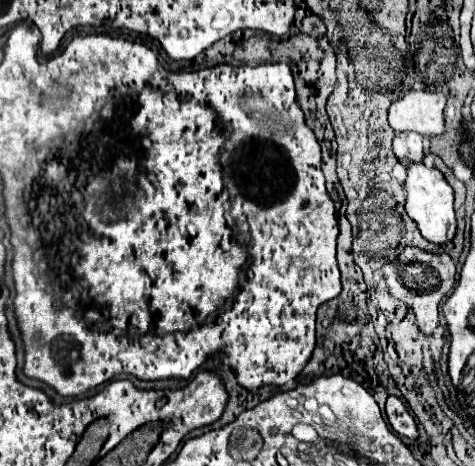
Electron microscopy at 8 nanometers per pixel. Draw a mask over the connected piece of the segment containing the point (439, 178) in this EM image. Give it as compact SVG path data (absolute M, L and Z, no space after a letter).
M410 164L406 178L406 212L418 224L420 234L436 244L444 246L456 236L456 216L454 216L454 194L450 184L444 180L440 170L430 170L424 164Z

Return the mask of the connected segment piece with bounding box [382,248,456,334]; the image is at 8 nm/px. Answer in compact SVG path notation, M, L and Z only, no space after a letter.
M404 248L396 262L388 262L382 270L392 296L406 302L414 310L416 322L424 334L432 334L438 326L438 304L444 296L452 292L456 282L456 266L452 258L448 254L434 256L420 248Z

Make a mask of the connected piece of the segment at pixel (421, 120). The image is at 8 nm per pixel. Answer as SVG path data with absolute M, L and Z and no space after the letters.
M412 88L390 106L388 122L394 132L416 132L420 136L444 134L446 96Z

